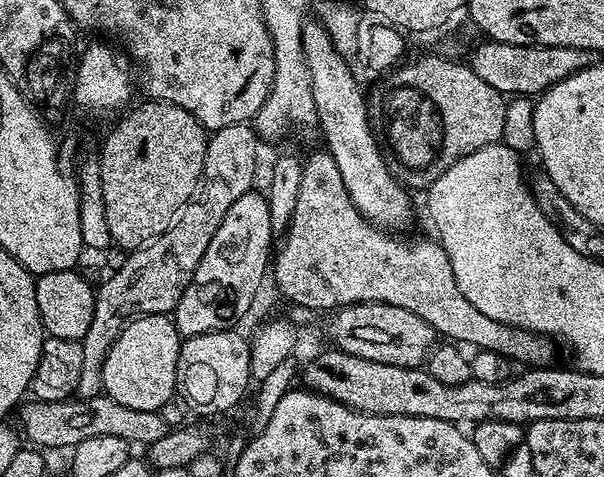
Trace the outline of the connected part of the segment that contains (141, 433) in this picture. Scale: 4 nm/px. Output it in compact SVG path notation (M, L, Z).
M108 395L93 396L87 400L69 398L60 401L42 401L31 399L17 409L16 417L22 423L20 432L26 436L31 445L39 449L66 448L73 449L74 445L84 442L84 438L100 438L100 434L108 434L112 438L120 438L125 444L131 446L148 446L152 442L160 442L164 438L168 427L159 411L132 410L132 406L120 406Z

